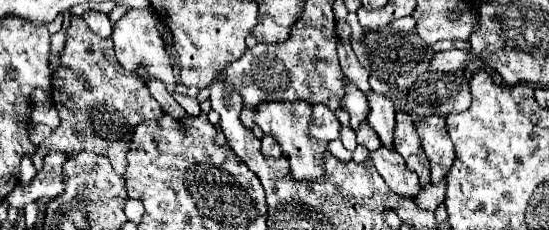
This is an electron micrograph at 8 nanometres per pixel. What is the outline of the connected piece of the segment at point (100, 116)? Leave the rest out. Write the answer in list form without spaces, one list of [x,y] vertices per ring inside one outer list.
[[[73,17],[65,35],[65,49],[61,53],[59,69],[53,75],[51,89],[51,99],[59,111],[61,123],[53,129],[45,145],[37,149],[33,163],[41,163],[41,157],[47,155],[47,151],[61,151],[65,155],[91,151],[105,155],[115,173],[125,177],[127,149],[131,149],[131,133],[135,131],[135,125],[139,125],[139,121],[157,121],[163,111],[147,93],[143,81],[139,81],[135,73],[127,73],[119,61],[115,61],[113,41],[95,35],[83,17]]]

